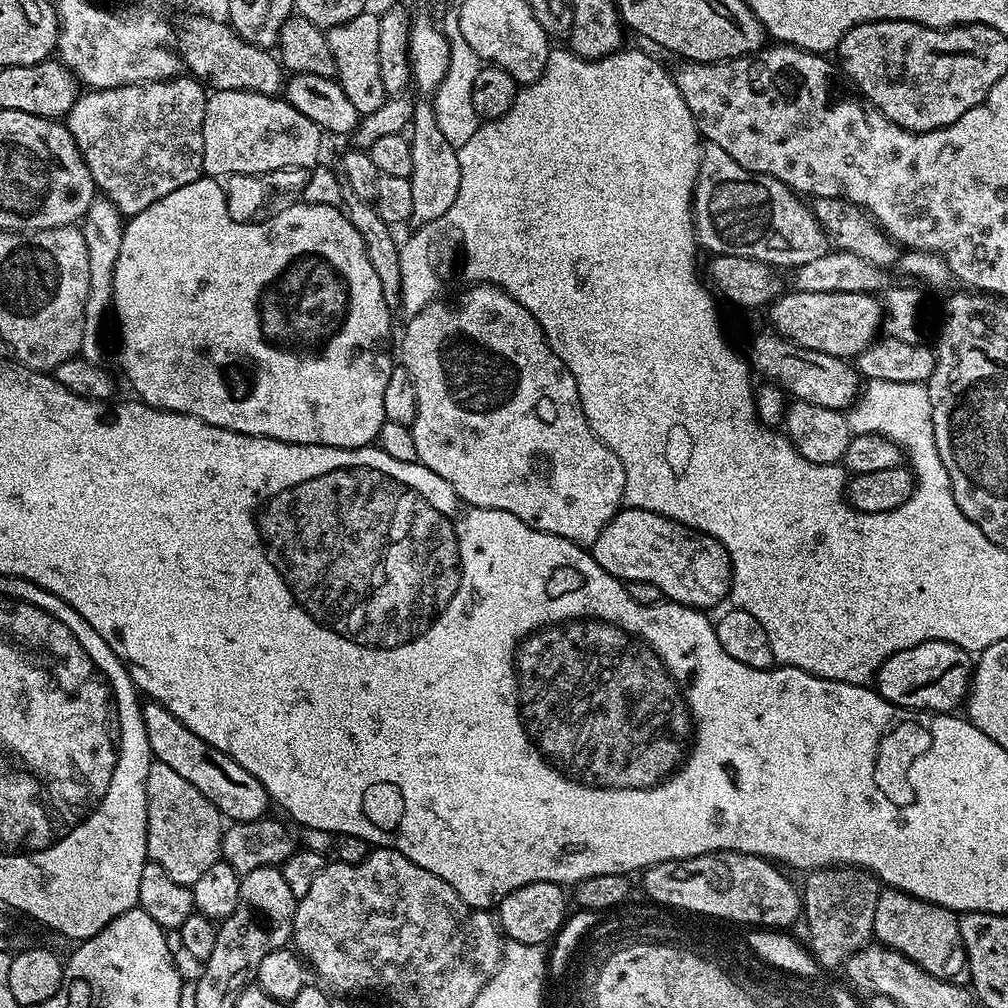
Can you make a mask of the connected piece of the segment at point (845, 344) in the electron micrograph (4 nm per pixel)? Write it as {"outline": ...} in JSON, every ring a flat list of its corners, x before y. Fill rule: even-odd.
{"outline":[[795,290,785,291,767,305,768,320,771,331,785,340,794,342,806,350,818,350,822,354,839,356,841,358,855,358,859,352,866,350,873,340,877,339,882,328,884,309,881,301,875,295,867,292,858,294,806,294]]}

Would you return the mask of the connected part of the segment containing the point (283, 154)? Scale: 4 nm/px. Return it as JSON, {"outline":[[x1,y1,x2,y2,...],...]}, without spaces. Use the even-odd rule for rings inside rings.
{"outline":[[215,89,207,100,206,117,203,118,203,173,210,178,227,178,240,170,260,170,270,172,279,166,289,164,290,167,307,166,312,168,319,163,322,130,310,121,301,111,294,109,287,99,268,96,252,91]]}

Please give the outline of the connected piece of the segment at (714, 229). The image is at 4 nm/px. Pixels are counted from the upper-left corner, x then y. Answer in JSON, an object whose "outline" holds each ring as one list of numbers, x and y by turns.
{"outline":[[705,143,702,148,702,155,700,157,700,172,696,176,696,189,692,192,692,222,696,230,696,238,701,249,704,248,708,254,715,254,718,256,741,256,742,258,750,258,757,260,763,264,771,264,777,270,795,270,798,266,802,266,806,262,811,262,814,258,822,258,822,254,830,251,830,241,824,228,818,221,816,221,816,213,811,207,808,208,804,204,805,201,801,199,797,193,792,189,787,188,782,182,778,182,772,176,761,176,759,172,751,172,742,166,738,166,738,162,734,162,734,158,730,158,730,154,726,154,726,150,722,150,722,146,714,146,710,143]]}

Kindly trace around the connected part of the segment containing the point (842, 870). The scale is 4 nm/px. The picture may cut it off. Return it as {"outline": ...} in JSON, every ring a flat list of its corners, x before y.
{"outline":[[851,866,813,870,803,879,802,920,808,923,807,947,821,969,843,969,849,958,873,939,874,909,882,885,871,872]]}

